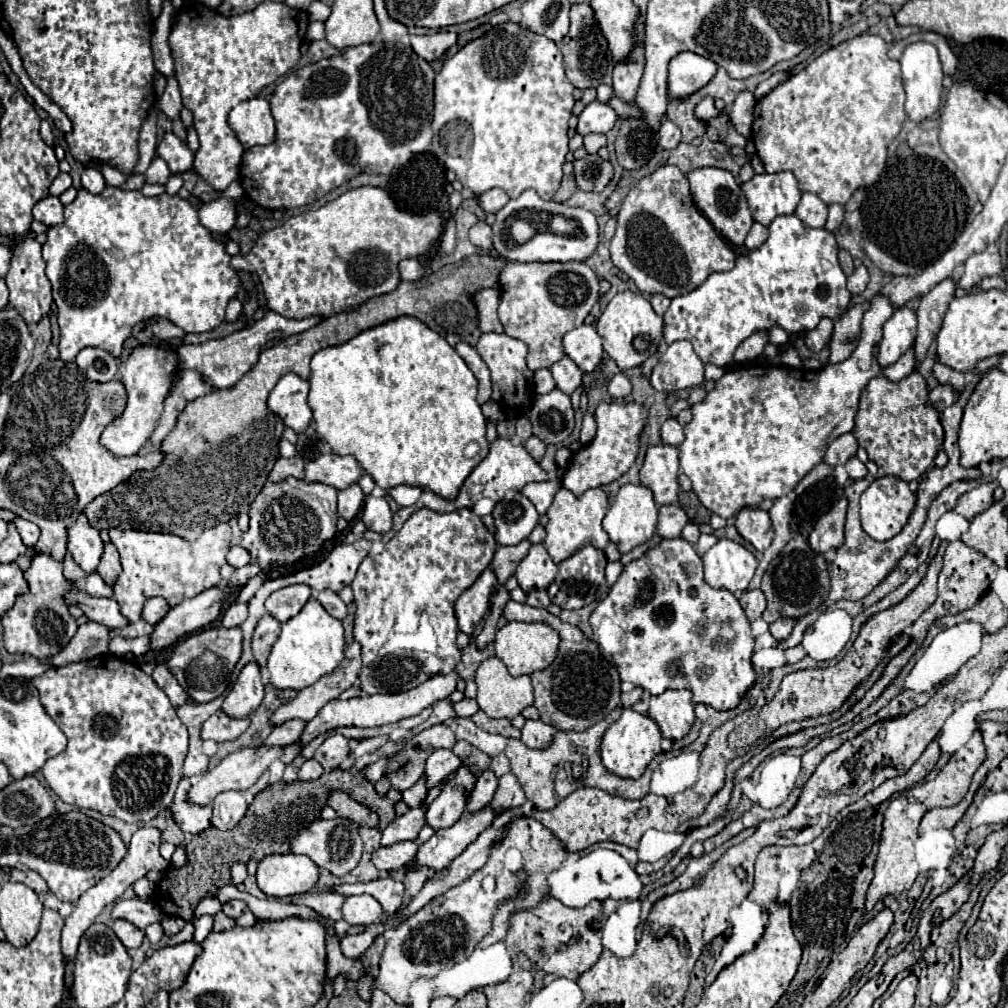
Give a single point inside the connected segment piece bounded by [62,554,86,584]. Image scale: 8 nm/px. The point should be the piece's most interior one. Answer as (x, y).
(72, 571)

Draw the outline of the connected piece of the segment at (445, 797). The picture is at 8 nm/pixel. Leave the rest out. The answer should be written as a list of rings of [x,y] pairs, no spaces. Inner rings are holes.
[[[460,766],[456,776],[442,788],[440,796],[428,806],[426,822],[434,830],[450,828],[454,822],[458,822],[466,808],[468,792],[472,792],[474,784],[476,776],[468,770],[468,766]]]

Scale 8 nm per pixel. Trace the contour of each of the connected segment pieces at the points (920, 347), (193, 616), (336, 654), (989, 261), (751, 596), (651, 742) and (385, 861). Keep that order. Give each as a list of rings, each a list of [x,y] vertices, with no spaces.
[[[950,278],[936,284],[926,296],[920,298],[920,306],[916,310],[918,316],[918,336],[916,336],[916,360],[918,364],[924,360],[926,350],[934,336],[938,334],[944,314],[948,310],[950,300],[954,298],[954,282]]]
[[[216,586],[170,608],[150,634],[150,650],[162,652],[166,648],[172,648],[180,638],[212,624],[218,618],[222,600],[228,592],[230,588]]]
[[[310,598],[308,604],[282,624],[282,634],[272,646],[272,652],[268,656],[266,670],[270,674],[270,684],[278,690],[294,688],[302,690],[310,684],[314,684],[320,676],[330,674],[344,658],[344,628],[342,622],[332,618],[318,600]]]
[[[988,244],[986,250],[970,256],[964,262],[964,274],[960,278],[960,286],[964,290],[970,290],[978,286],[978,282],[986,276],[996,276],[1002,272],[1002,262],[1000,262],[1000,252],[996,244]]]
[[[746,590],[746,592],[738,594],[738,602],[744,608],[750,622],[754,622],[758,616],[762,616],[762,612],[766,608],[766,598],[764,598],[762,590]]]
[[[624,708],[622,716],[606,730],[602,738],[602,744],[600,744],[602,764],[606,766],[608,772],[620,778],[640,778],[646,766],[650,764],[650,760],[662,752],[660,742],[662,742],[662,734],[654,720],[634,712],[632,708]]]
[[[404,840],[404,842],[396,842],[388,848],[378,848],[372,852],[372,864],[384,874],[384,872],[392,872],[392,870],[400,870],[404,866],[408,866],[414,856],[418,852],[416,842]]]

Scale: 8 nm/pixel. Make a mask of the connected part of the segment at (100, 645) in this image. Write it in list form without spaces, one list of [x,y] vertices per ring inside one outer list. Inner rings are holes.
[[[86,622],[78,626],[76,636],[70,640],[70,644],[50,662],[54,666],[66,666],[80,660],[90,660],[96,656],[102,656],[108,652],[108,628],[98,622]]]

